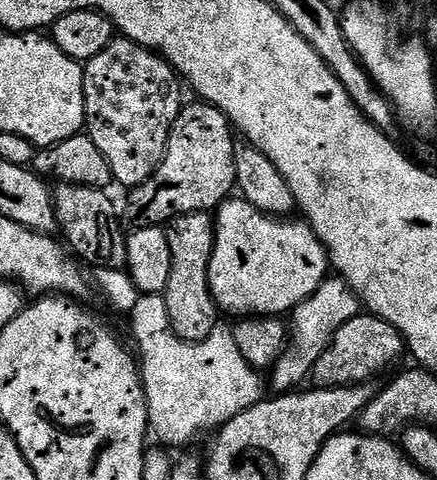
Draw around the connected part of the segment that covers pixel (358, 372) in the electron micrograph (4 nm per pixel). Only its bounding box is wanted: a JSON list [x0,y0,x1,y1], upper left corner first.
[311,313,406,387]

